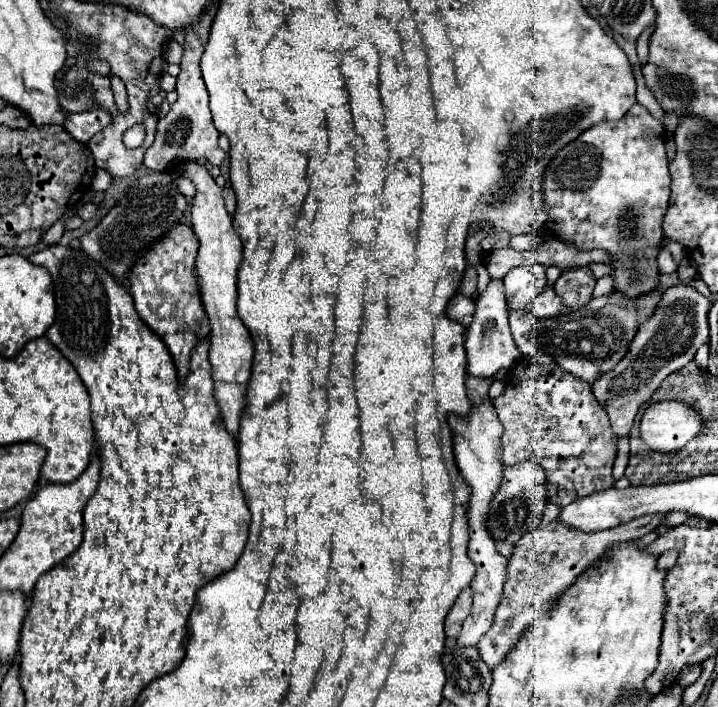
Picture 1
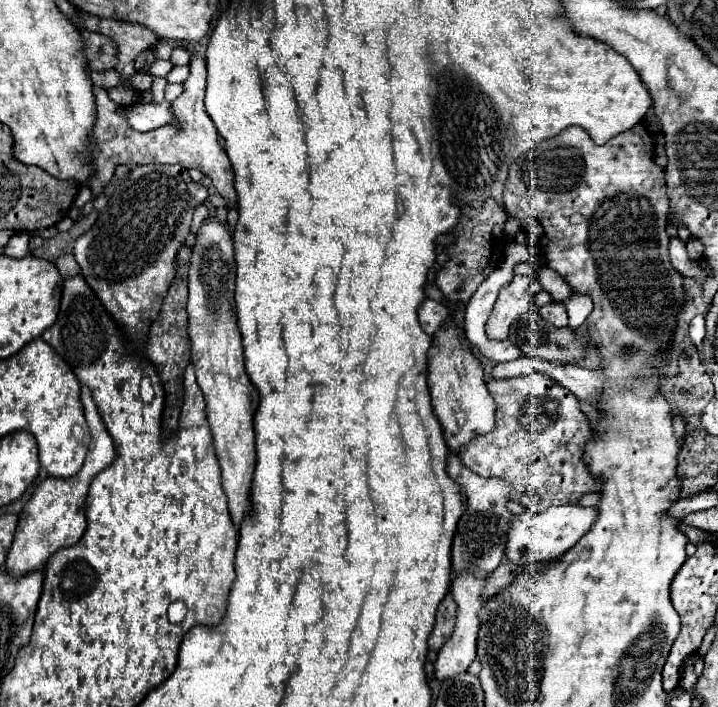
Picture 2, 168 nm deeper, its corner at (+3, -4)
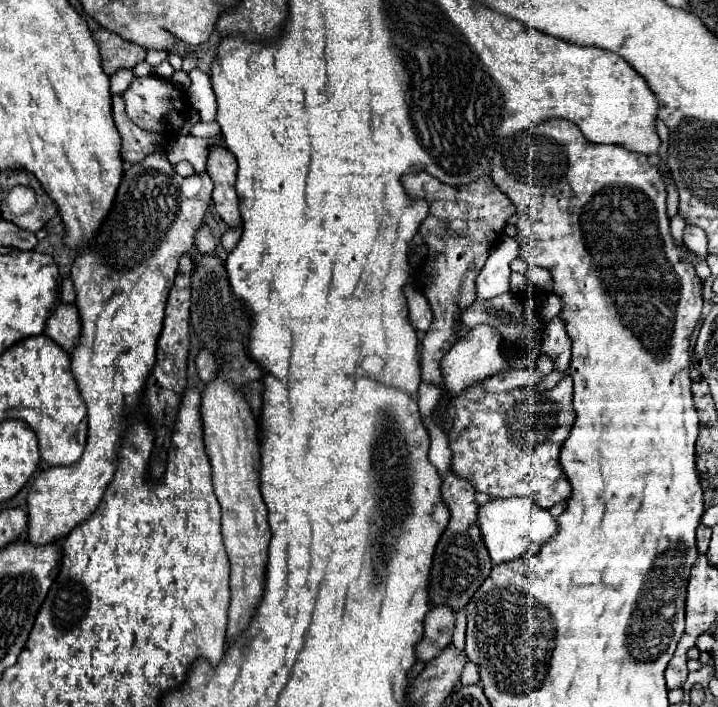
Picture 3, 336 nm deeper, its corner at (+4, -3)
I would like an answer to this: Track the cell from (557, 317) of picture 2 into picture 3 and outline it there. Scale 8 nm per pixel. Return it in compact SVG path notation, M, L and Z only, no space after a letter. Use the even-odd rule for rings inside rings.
M555 316L553 320L549 320L545 324L541 352L549 354L555 360L557 370L561 370L561 372L567 370L567 366L571 362L571 344L569 344L569 336L565 332L565 324L559 316Z

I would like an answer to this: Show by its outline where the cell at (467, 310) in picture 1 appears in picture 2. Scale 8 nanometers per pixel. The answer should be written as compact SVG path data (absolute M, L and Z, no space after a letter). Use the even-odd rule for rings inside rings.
M424 299L418 307L420 325L428 335L436 333L448 315L450 315L450 311L440 301L434 301L434 299Z

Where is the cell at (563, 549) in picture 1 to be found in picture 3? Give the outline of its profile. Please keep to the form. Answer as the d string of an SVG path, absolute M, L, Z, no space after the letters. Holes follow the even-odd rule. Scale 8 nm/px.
M469 662L465 668L463 668L463 674L461 674L461 684L477 684L479 682L479 672L477 672L477 666L473 662Z

